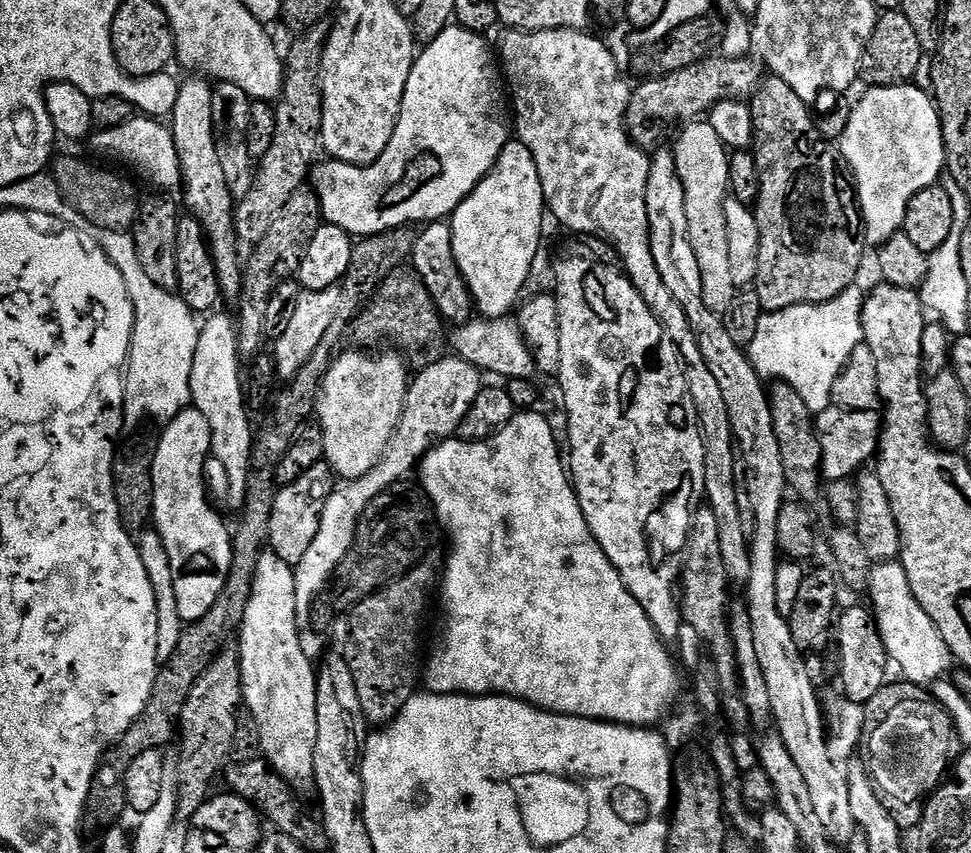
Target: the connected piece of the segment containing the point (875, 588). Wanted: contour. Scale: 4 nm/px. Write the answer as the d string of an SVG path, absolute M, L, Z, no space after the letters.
M897 561L877 563L869 576L868 594L872 598L870 606L878 626L879 634L883 640L883 645L889 659L900 668L903 676L918 688L926 688L926 685L942 677L951 667L954 666L952 651L946 646L940 631L931 622L929 615L922 610L921 604L914 598L913 591L910 590L910 582L906 577L905 568Z

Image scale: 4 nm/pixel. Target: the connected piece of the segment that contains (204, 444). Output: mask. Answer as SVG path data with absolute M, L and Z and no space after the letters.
M193 406L187 407L163 425L160 441L155 441L152 457L152 520L154 530L170 554L170 570L174 578L174 594L178 597L178 614L186 622L202 618L222 586L232 565L232 537L224 520L208 505L204 489L204 463L209 462L211 448L210 426Z

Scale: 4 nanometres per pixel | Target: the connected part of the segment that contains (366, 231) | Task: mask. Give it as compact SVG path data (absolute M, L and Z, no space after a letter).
M449 26L442 30L440 34L436 38L434 38L431 43L425 45L417 55L415 63L412 64L410 77L407 78L406 82L406 90L403 91L403 98L402 98L402 106L400 107L400 117L398 118L398 122L394 126L394 134L390 138L390 142L386 146L386 150L382 150L382 154L380 155L377 160L373 164L366 164L366 165L359 165L359 164L347 164L346 162L342 162L341 160L333 160L331 158L325 159L325 164L317 163L315 167L311 169L310 172L310 184L311 187L314 189L316 196L320 199L320 206L321 206L321 214L323 216L323 219L327 221L329 224L333 224L334 226L341 227L342 230L348 232L349 236L352 238L363 238L366 236L373 236L374 234L378 234L379 232L385 232L386 230L390 230L391 228L402 228L407 226L420 226L423 225L425 222L433 222L433 221L443 221L445 218L451 217L452 213L455 211L455 209L459 206L461 202L471 192L475 189L476 186L478 186L479 182L487 173L491 170L492 165L496 163L496 160L499 157L499 154L501 150L504 148L504 145L507 144L510 140L510 126L504 122L503 118L499 116L498 112L500 110L499 106L504 98L506 98L506 90L504 87L504 80L501 76L501 73L499 72L499 69L496 67L492 67L492 56L494 60L494 54L492 51L492 54L490 52L489 46L486 44L485 38L479 31L472 31L470 29L466 29L461 26Z

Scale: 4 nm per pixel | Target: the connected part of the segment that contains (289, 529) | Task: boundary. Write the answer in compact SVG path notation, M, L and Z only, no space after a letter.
M319 462L303 469L296 481L290 482L277 491L270 514L267 547L274 554L278 554L282 562L295 566L305 557L310 542L314 541L314 536L318 534L319 520L322 518L326 500L330 498L337 484L338 477L332 471L332 467L326 462Z

